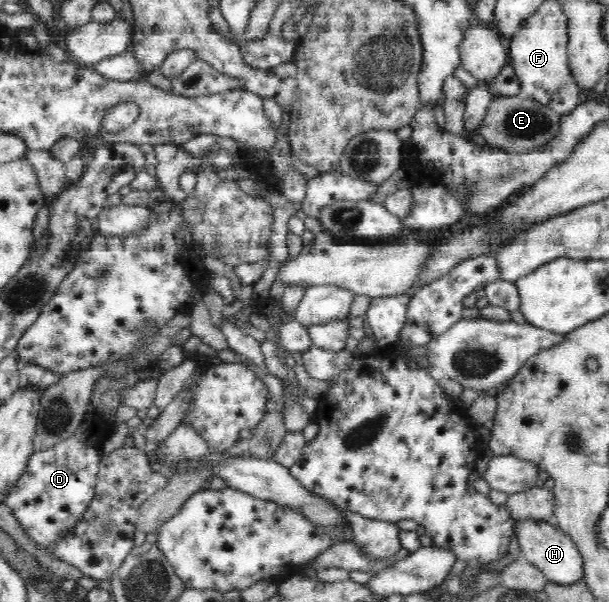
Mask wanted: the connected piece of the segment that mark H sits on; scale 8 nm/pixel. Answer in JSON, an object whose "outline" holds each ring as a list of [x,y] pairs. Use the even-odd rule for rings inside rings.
{"outline":[[[523,519],[516,522],[514,535],[525,560],[537,567],[548,582],[558,586],[575,586],[584,580],[585,576],[582,553],[568,535],[557,530],[551,523],[553,520],[535,522],[533,519]]]}

